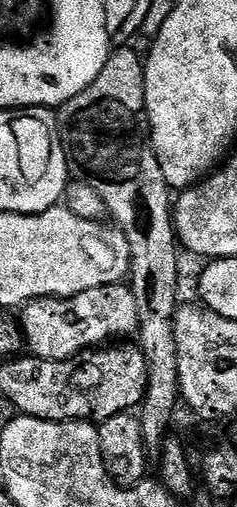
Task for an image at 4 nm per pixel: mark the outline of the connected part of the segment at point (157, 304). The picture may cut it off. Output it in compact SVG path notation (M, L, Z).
M118 47L109 54L107 63L103 67L103 71L99 71L99 75L95 79L95 83L91 83L91 87L87 87L79 95L75 95L75 99L66 101L59 109L59 124L61 126L61 142L65 148L65 158L72 166L71 173L78 181L85 181L91 187L95 187L95 191L99 195L99 199L103 199L105 204L105 212L111 218L112 224L120 229L125 234L125 238L129 241L129 255L131 258L131 288L135 295L135 307L137 308L137 331L136 336L141 337L139 340L139 348L143 351L143 355L147 359L147 367L149 374L147 375L147 389L145 398L141 400L139 406L139 416L141 419L141 430L143 431L143 439L145 440L145 448L149 451L160 450L161 444L165 441L167 434L170 432L169 424L173 421L173 412L179 406L179 390L177 388L177 348L175 347L175 327L173 326L173 316L177 314L179 308L179 300L177 301L177 249L179 250L179 242L177 240L177 231L173 227L173 210L171 208L171 190L167 179L163 179L163 167L159 167L159 159L153 150L151 134L149 132L149 117L145 114L145 63L142 54L137 54L133 47Z

